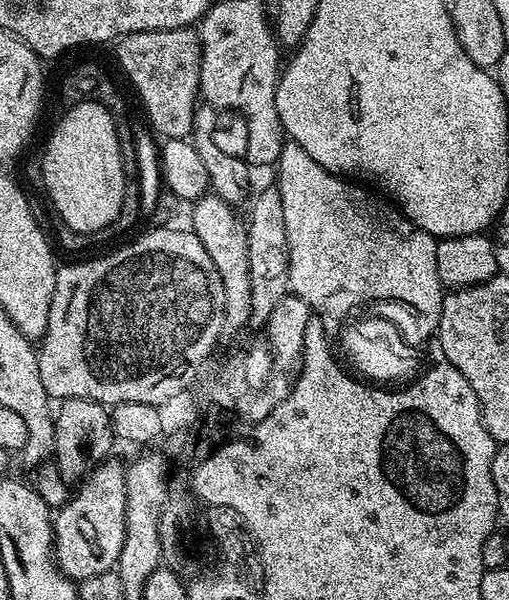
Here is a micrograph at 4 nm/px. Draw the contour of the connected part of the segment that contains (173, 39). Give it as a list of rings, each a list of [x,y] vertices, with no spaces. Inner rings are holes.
[[[181,26],[171,30],[145,30],[117,39],[118,62],[130,77],[155,135],[163,139],[191,137],[194,112],[200,102],[200,60],[202,41],[194,28]]]

